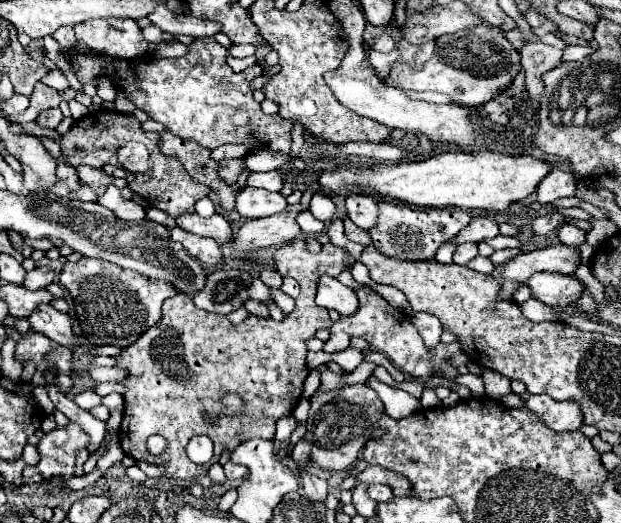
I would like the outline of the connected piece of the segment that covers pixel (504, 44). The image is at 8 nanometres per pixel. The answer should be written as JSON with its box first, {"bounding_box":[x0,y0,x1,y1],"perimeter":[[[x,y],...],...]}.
{"bounding_box":[384,24,520,106],"perimeter":[[[480,24],[466,32],[462,30],[440,36],[432,58],[420,70],[406,62],[394,62],[384,84],[414,92],[440,92],[460,106],[480,106],[492,100],[500,88],[510,86],[520,70],[520,56],[504,38],[504,32],[500,28]]]}

